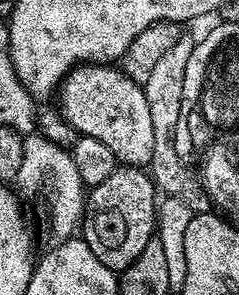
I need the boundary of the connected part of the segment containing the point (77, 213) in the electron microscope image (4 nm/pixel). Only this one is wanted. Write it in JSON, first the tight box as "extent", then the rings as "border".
{"extent":[17,134,85,238],"border":[[[31,134],[24,139],[23,157],[21,168],[17,177],[17,184],[23,188],[35,188],[43,180],[47,172],[47,200],[51,203],[51,228],[56,232],[56,237],[67,238],[71,232],[80,227],[85,203],[85,187],[74,165],[72,153],[54,144],[47,136]]]}

